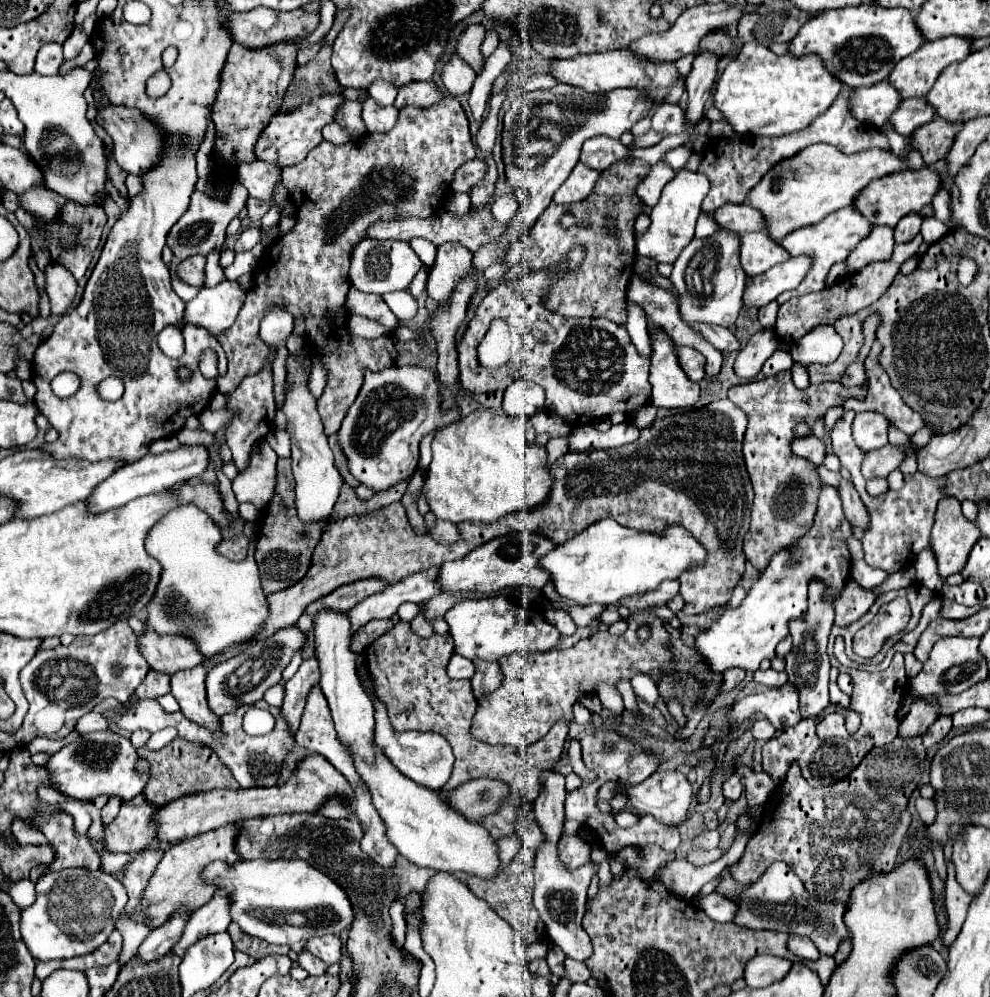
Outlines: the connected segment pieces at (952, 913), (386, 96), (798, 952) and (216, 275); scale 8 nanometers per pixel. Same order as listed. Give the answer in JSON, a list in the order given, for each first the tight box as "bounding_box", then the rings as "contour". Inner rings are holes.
[{"bounding_box":[942,861,973,947],"contour":[[[953,861],[947,863],[946,880],[946,912],[948,915],[947,929],[942,935],[944,946],[949,947],[960,933],[965,921],[969,905],[973,899],[958,884],[955,876],[955,866]]]},{"bounding_box":[366,81,398,105],"contour":[[[376,81],[376,83],[372,83],[366,91],[368,91],[368,95],[370,95],[378,105],[392,105],[398,89],[394,89],[392,83]]]},{"bounding_box":[786,935,820,961],"contour":[[[790,935],[786,947],[788,947],[790,953],[794,953],[794,955],[800,957],[800,959],[810,959],[810,961],[814,961],[814,959],[820,957],[820,953],[818,953],[818,949],[814,947],[814,943],[812,943],[810,939],[806,939],[806,937],[800,937],[800,935]]]},{"bounding_box":[206,251,226,287],"contour":[[[210,251],[210,255],[206,257],[208,263],[206,263],[206,285],[208,287],[214,287],[218,283],[222,283],[226,277],[222,273],[222,267],[218,265],[218,251]]]}]

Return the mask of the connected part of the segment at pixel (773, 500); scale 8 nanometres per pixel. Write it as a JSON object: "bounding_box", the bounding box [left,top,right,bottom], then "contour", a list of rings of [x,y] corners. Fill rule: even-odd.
{"bounding_box":[728,371,868,571],"contour":[[[780,371],[772,377],[746,385],[736,385],[728,391],[728,399],[748,415],[748,429],[744,433],[742,451],[756,495],[752,505],[752,525],[744,539],[744,555],[758,571],[764,571],[774,553],[806,535],[806,531],[814,525],[820,479],[810,461],[800,459],[790,451],[790,443],[794,441],[794,425],[798,421],[806,421],[812,427],[816,419],[822,419],[822,415],[830,407],[842,405],[846,399],[852,397],[864,399],[866,385],[868,379],[862,387],[820,383],[810,385],[802,391],[794,387],[790,371]]]}

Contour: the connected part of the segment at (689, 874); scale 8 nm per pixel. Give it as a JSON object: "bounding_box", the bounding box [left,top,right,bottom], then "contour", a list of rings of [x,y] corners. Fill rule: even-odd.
{"bounding_box":[660,813,752,899],"contour":[[[742,813],[738,817],[738,835],[736,841],[732,845],[732,849],[728,851],[728,855],[720,857],[718,861],[704,865],[704,867],[696,867],[684,859],[676,859],[672,863],[668,863],[668,867],[660,871],[660,879],[664,881],[664,885],[676,893],[676,897],[684,897],[684,899],[692,899],[692,895],[696,891],[702,889],[702,885],[706,885],[710,879],[714,879],[716,875],[720,875],[726,867],[738,863],[742,859],[746,841],[748,841],[748,829],[752,825],[750,817],[746,813]]]}

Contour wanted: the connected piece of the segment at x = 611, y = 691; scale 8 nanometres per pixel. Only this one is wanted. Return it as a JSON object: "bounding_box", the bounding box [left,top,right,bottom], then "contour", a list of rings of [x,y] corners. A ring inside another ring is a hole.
{"bounding_box":[596,683,624,715],"contour":[[[598,683],[596,685],[596,695],[598,695],[598,699],[602,701],[602,705],[606,705],[610,711],[614,711],[616,715],[620,713],[620,711],[624,711],[624,703],[622,703],[622,697],[620,697],[620,693],[614,689],[614,687],[610,687],[610,685],[606,685],[606,683]]]}

